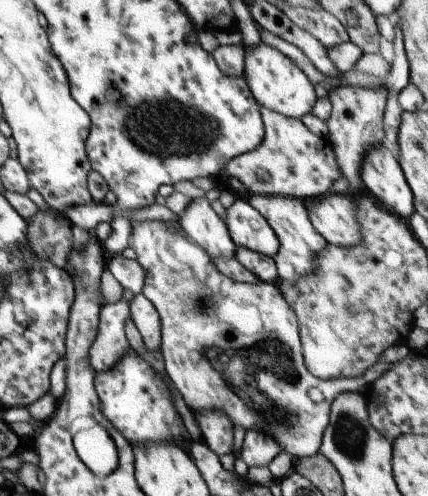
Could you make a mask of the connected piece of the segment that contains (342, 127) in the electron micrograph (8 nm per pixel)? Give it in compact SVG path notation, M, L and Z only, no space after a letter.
M340 85L340 86L334 87L333 90L329 92L329 99L332 104L332 111L331 111L330 119L326 122L327 127L328 127L328 135L326 136L326 138L330 142L330 144L332 144L335 155L337 156L337 161L338 161L339 167L341 168L341 173L343 174L342 179L344 179L345 181L348 181L349 185L351 186L350 195L352 193L358 193L361 189L363 189L361 187L362 179L360 176L363 152L365 155L365 152L368 149L371 149L372 147L375 147L376 145L386 144L386 146L390 146L390 144L386 142L386 136L384 135L384 123L382 123L382 120L384 120L384 110L386 110L387 94L388 94L388 91L386 87L380 87L379 89L375 89L375 88L365 88L362 86L351 86L351 85L347 85L347 86Z

